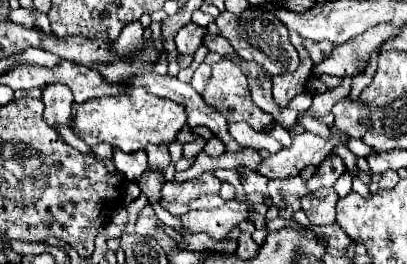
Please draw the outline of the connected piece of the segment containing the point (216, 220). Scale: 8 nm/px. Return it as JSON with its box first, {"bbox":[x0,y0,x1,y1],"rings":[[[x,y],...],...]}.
{"bbox":[182,200,246,240],"rings":[[[228,200],[222,208],[216,210],[190,210],[182,214],[182,234],[204,232],[210,238],[222,240],[230,228],[246,220],[246,204],[238,200]]]}

